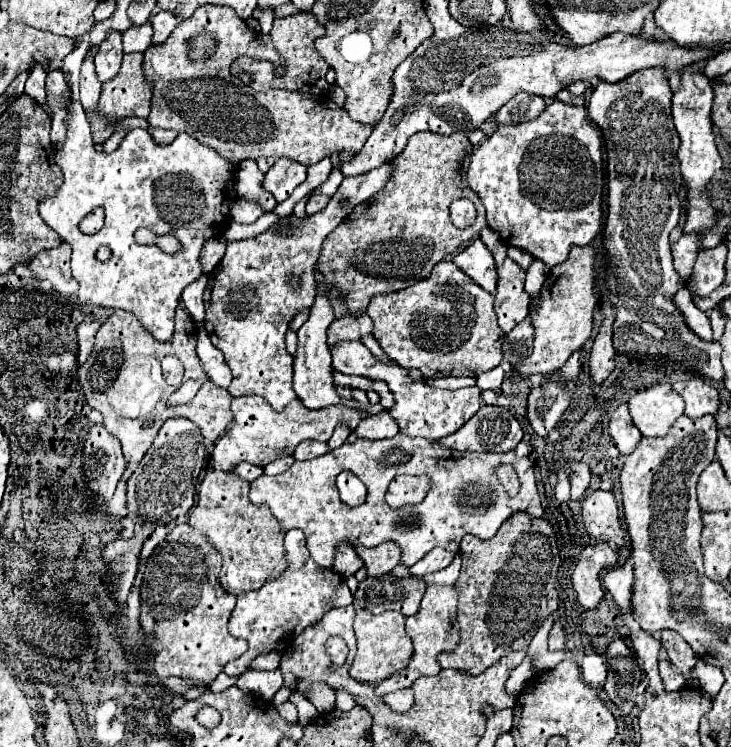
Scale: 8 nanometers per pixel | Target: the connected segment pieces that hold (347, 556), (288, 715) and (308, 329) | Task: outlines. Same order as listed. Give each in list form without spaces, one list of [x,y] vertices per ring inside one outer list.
[[[341,543],[339,549],[337,549],[337,557],[335,557],[333,571],[337,571],[337,573],[343,575],[343,577],[349,577],[349,575],[353,575],[361,565],[363,565],[363,563],[361,563],[361,559],[357,557],[355,549],[353,549],[349,543]]]
[[[286,701],[277,707],[278,713],[289,723],[296,723],[298,720],[298,711],[293,703]]]
[[[319,283],[317,285],[317,295],[315,295],[315,301],[311,305],[311,311],[309,311],[309,319],[305,321],[305,325],[297,331],[297,337],[299,337],[299,347],[297,347],[297,353],[295,353],[295,375],[293,375],[293,385],[295,385],[295,393],[297,397],[305,403],[305,407],[309,409],[319,409],[319,407],[327,407],[331,403],[345,403],[349,407],[355,407],[359,411],[365,411],[366,414],[377,414],[385,409],[381,404],[371,405],[371,407],[363,407],[361,403],[353,403],[353,401],[345,401],[341,399],[337,393],[335,393],[335,385],[333,385],[333,377],[331,377],[331,353],[329,353],[329,347],[327,347],[327,329],[329,325],[333,323],[335,319],[335,311],[333,311],[333,303],[331,303],[331,297],[329,297],[329,291],[325,287],[325,283]]]

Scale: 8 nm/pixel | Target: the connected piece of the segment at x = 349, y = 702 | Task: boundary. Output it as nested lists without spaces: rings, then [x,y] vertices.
[[[336,691],[335,708],[341,709],[341,711],[349,711],[355,707],[355,699],[351,693],[347,691]]]

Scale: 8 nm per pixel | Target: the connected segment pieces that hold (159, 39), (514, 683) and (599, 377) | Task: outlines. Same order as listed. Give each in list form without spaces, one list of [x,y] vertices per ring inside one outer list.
[[[161,11],[157,15],[150,17],[149,22],[154,30],[153,43],[151,44],[158,45],[167,39],[181,20],[171,12]]]
[[[525,657],[523,663],[509,675],[509,679],[507,679],[507,693],[513,695],[513,697],[517,697],[523,691],[525,681],[529,677],[531,677],[531,659]]]
[[[615,315],[605,317],[605,321],[603,321],[603,325],[595,337],[593,349],[591,349],[589,365],[591,365],[591,377],[595,379],[595,383],[601,383],[615,367],[615,363],[613,363],[615,349],[613,349],[613,341],[611,341],[613,321],[615,321]]]

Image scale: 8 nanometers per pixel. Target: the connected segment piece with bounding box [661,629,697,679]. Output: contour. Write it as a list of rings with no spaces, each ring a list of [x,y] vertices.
[[[663,631],[661,633],[661,643],[669,653],[669,661],[689,679],[689,669],[697,663],[697,657],[693,655],[693,649],[689,647],[689,643],[685,643],[685,639],[681,639],[681,635],[677,635],[675,631]]]

